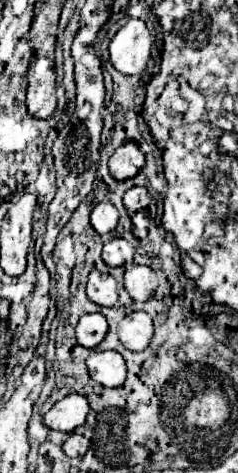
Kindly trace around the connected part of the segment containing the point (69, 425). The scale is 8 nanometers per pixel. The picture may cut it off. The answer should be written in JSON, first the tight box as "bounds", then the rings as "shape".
{"bounds":[43,393,89,433],"shape":[[[73,393],[63,397],[61,401],[57,401],[45,415],[43,421],[49,429],[53,431],[65,431],[65,433],[73,433],[79,425],[85,423],[87,413],[89,413],[89,401],[85,395]]]}

